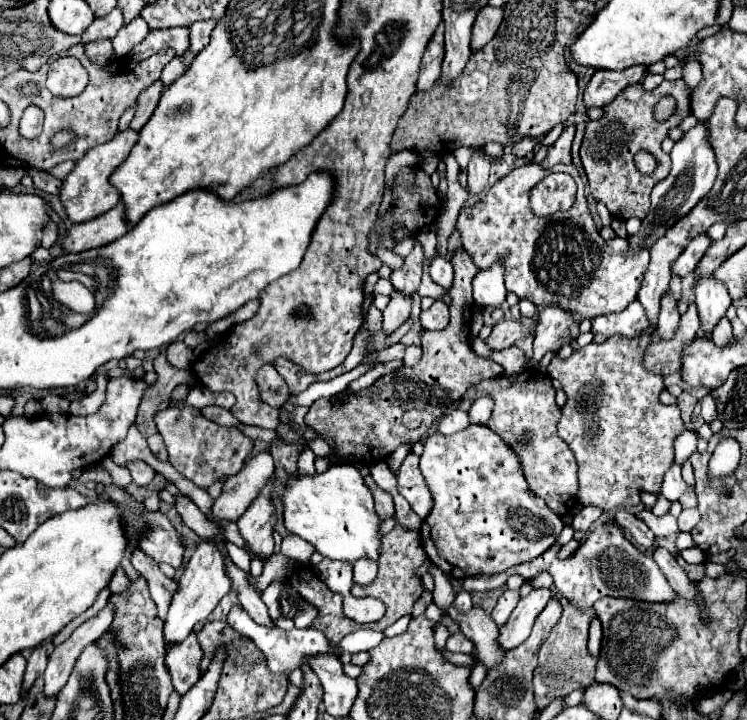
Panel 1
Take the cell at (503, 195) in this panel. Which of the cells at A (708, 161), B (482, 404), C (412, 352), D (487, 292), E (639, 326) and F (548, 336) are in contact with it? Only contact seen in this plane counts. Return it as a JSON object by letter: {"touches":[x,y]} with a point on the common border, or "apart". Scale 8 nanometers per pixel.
{"A":{"touches":[636,249]},"B":"apart","C":"apart","D":{"touches":[504,269]},"E":{"touches":[614,312]},"F":{"touches":[565,311]}}

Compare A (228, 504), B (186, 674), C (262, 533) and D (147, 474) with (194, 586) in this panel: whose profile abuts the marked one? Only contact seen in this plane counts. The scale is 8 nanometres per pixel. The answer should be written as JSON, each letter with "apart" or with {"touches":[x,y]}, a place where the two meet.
{"A":"apart","B":{"touches":[180,642]},"C":"apart","D":"apart"}

